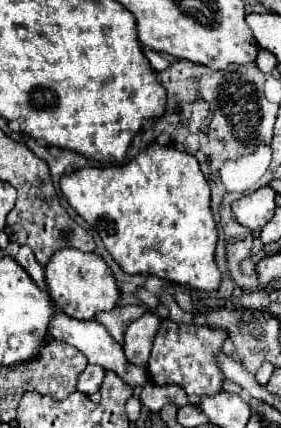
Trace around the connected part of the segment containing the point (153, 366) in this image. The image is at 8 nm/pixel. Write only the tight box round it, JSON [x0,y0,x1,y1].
[148,319,226,405]

